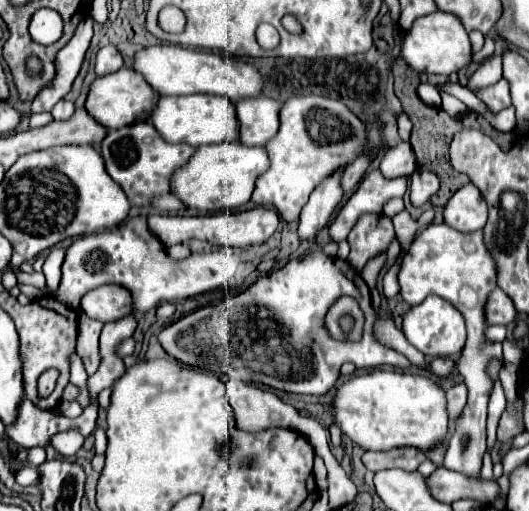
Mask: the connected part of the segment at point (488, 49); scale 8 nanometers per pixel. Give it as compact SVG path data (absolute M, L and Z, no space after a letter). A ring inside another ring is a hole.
M485 36L485 42L483 48L473 55L473 63L481 63L486 58L492 56L494 54L495 45L492 38L489 36Z

